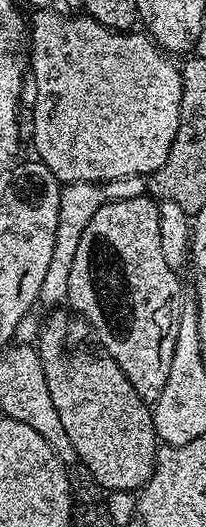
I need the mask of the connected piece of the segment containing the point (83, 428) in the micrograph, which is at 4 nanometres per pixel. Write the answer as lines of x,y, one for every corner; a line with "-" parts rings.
49,315
44,317
42,324
35,347
41,359
43,374
47,378
51,402
55,402
55,410
59,410
59,422
63,422
67,430
71,446
75,446
78,461
84,468
91,470
101,487
109,492
136,493
153,477
153,467
157,464
159,441
150,405
139,398
127,374
119,370
112,358
105,355
101,360
93,360
93,353
90,356
69,356
69,352
65,352
65,344
61,344
61,324
57,324
57,320
52,320

